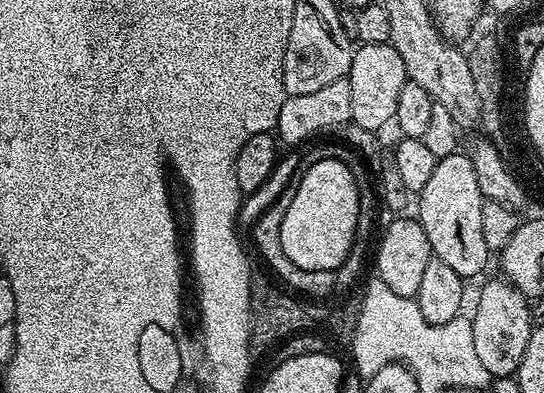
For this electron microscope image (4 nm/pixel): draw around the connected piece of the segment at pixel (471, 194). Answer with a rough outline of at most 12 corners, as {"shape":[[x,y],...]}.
{"shape":[[464,151],[418,195],[434,256],[465,279],[488,265],[485,200]]}

